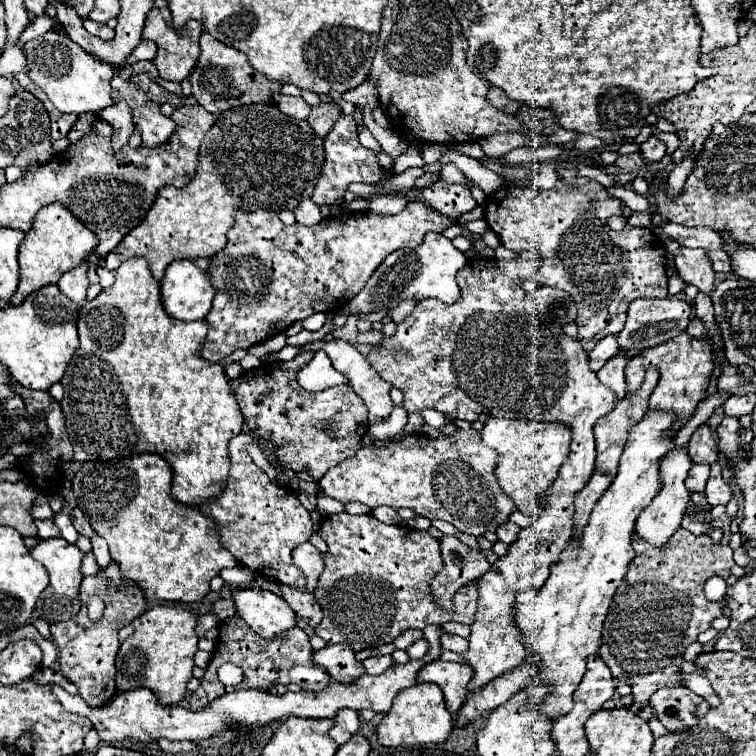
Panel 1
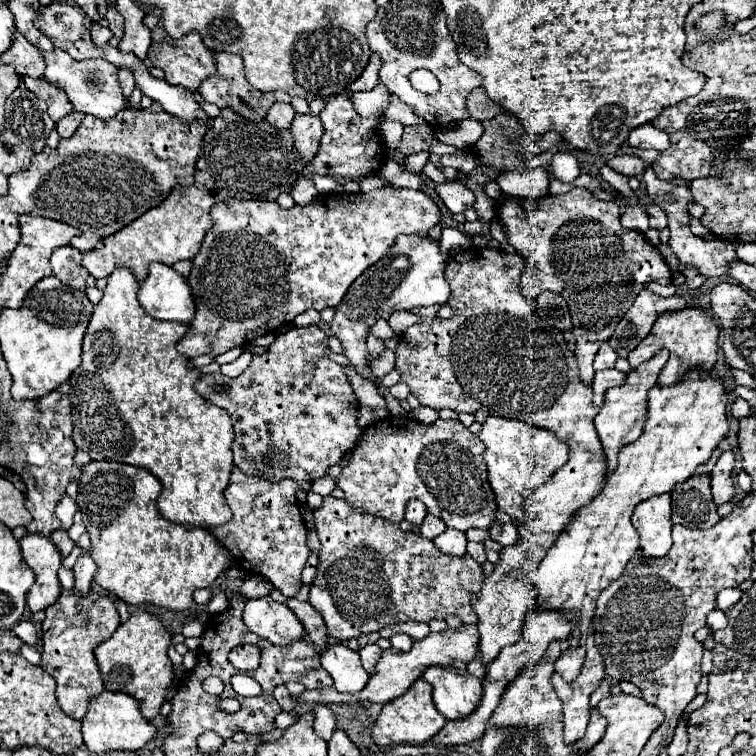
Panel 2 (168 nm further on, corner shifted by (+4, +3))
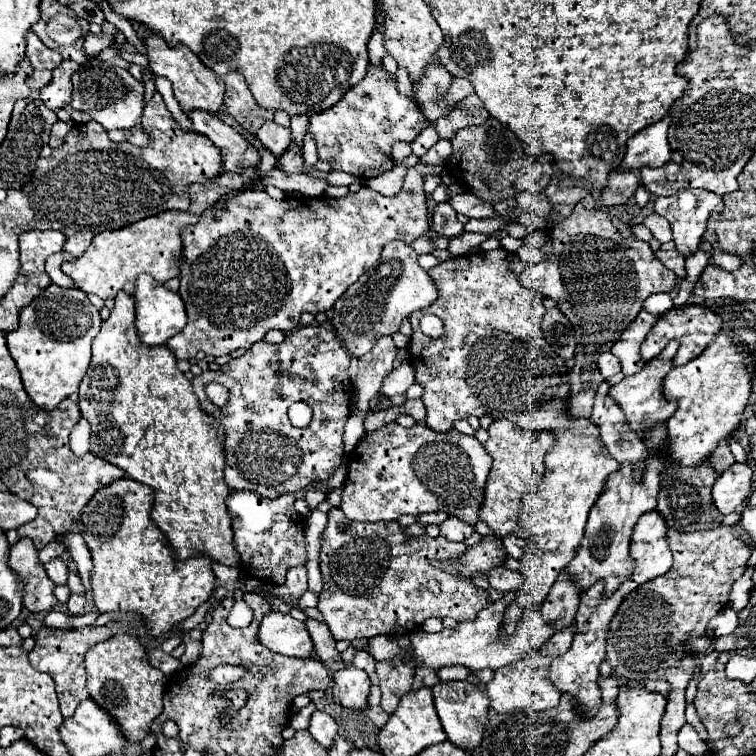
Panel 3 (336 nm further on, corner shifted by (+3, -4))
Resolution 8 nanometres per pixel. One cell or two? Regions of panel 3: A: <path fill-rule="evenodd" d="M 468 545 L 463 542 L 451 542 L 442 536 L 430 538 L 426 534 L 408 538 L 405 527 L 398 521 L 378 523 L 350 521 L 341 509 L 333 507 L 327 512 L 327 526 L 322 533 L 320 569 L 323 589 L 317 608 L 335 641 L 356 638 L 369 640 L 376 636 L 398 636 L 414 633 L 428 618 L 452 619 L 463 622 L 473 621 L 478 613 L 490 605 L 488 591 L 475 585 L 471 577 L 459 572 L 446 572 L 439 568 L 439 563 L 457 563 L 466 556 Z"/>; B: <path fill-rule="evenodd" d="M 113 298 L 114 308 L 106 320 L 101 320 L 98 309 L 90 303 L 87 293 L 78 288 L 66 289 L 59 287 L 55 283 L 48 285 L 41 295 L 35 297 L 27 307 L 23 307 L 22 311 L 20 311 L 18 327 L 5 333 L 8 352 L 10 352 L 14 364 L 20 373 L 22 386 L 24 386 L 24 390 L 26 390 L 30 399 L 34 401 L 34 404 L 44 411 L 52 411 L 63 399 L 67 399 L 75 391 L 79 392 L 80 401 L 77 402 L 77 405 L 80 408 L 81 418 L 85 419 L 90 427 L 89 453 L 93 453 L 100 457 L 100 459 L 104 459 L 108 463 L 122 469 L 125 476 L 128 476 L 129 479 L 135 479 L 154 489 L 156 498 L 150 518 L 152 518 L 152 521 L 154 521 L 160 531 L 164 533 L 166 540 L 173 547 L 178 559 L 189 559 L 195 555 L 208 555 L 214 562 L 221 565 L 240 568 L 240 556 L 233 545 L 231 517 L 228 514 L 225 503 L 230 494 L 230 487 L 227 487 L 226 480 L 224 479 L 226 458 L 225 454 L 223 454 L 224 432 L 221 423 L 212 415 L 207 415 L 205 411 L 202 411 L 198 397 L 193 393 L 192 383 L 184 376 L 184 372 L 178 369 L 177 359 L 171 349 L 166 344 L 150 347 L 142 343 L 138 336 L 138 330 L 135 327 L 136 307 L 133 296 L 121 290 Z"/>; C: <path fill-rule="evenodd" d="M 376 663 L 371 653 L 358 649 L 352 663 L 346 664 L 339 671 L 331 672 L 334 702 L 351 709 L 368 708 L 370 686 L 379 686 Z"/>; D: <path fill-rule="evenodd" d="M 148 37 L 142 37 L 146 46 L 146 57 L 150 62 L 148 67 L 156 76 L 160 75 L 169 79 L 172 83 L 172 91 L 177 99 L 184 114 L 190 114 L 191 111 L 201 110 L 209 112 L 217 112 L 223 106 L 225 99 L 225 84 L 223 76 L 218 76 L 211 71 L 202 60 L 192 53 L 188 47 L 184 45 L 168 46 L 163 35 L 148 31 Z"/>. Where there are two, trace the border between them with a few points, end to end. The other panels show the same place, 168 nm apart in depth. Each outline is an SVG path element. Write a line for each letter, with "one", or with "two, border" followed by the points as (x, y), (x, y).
A: one
B: two, border (103, 320), (99, 331), (91, 343), (90, 360), (79, 382), (79, 391)
C: two, border (352, 662), (366, 673), (371, 684)
D: one

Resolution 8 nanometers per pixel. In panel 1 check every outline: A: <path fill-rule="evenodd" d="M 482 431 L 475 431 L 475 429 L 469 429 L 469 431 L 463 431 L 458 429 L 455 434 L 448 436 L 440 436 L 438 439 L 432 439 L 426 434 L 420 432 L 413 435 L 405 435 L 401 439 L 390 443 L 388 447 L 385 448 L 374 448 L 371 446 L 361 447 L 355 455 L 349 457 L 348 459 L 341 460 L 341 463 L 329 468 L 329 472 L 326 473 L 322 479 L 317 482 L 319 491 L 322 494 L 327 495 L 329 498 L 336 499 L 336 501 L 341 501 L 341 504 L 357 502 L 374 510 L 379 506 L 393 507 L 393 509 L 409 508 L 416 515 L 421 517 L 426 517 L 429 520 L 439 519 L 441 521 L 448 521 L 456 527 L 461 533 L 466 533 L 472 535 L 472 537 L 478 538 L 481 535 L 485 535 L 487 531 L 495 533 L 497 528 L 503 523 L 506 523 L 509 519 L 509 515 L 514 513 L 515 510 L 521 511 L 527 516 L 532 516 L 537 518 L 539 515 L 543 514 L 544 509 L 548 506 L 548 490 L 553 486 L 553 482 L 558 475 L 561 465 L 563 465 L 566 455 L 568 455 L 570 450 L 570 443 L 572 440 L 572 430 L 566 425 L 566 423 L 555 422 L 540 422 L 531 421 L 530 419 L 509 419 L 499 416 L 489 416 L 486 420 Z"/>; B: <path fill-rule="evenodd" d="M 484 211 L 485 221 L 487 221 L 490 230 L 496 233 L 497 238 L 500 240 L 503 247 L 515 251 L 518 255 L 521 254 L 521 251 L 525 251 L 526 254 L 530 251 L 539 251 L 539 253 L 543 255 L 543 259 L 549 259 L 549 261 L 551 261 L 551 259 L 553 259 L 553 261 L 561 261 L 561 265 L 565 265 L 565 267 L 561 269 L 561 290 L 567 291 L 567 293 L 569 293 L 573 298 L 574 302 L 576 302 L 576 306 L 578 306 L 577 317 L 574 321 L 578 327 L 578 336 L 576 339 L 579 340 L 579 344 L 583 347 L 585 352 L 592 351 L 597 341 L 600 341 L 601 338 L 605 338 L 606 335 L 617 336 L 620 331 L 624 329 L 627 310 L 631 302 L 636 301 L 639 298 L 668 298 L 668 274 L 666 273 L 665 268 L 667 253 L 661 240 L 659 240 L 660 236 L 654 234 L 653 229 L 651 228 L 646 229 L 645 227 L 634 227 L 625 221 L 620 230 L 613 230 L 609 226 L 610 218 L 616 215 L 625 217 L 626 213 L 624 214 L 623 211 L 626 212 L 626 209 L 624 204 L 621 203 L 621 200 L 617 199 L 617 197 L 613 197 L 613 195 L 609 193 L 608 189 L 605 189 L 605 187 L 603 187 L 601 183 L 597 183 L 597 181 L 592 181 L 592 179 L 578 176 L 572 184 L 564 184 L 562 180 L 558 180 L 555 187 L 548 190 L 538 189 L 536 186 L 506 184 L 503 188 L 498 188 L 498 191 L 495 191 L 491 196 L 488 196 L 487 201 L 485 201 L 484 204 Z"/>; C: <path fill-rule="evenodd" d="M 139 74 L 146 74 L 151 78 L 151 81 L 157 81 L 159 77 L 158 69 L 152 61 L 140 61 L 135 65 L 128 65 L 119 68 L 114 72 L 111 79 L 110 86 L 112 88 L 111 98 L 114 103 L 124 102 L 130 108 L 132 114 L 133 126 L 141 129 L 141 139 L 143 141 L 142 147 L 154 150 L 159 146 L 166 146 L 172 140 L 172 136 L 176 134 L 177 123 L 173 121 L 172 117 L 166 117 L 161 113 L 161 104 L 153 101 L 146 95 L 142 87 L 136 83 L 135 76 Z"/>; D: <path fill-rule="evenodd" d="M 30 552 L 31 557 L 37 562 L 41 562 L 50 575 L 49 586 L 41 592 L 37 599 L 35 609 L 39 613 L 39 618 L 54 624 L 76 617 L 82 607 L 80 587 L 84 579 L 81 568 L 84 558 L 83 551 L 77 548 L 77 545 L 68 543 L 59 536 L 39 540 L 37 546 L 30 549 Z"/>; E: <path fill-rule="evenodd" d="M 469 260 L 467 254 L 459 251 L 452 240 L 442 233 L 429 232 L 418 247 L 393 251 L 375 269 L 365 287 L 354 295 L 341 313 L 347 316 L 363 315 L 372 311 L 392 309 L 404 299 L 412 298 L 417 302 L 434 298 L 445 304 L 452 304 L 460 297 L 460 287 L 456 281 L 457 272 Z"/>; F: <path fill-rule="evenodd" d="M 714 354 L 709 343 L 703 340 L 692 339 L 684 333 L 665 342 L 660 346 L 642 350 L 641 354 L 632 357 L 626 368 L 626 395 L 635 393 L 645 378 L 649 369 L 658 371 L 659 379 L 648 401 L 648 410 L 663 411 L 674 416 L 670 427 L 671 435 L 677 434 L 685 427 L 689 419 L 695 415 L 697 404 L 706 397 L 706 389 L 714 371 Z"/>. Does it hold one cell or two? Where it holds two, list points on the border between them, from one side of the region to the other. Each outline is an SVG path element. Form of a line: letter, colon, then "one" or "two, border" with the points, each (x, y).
A: two, border (480, 433), (480, 438), (497, 454), (496, 467), (494, 469), (496, 481), (517, 509)
B: one
C: one
D: one
E: one
F: one

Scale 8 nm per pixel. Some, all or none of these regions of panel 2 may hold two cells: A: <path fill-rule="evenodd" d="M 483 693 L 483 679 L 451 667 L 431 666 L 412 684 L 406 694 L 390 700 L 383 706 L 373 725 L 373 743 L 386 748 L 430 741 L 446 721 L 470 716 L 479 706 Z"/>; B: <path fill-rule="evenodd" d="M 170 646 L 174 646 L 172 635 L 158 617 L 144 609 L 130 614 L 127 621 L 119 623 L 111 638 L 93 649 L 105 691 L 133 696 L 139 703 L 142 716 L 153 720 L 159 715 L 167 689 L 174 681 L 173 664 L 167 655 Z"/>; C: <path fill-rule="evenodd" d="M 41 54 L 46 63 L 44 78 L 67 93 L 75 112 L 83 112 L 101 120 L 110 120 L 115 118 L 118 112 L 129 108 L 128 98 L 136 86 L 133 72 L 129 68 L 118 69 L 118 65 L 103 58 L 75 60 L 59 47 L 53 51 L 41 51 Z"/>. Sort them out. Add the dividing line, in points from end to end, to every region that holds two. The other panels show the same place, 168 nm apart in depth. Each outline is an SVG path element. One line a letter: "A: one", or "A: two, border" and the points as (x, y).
A: two, border (421, 678), (431, 687), (431, 701), (446, 720)
B: one
C: two, border (118, 69), (119, 85), (127, 99)

